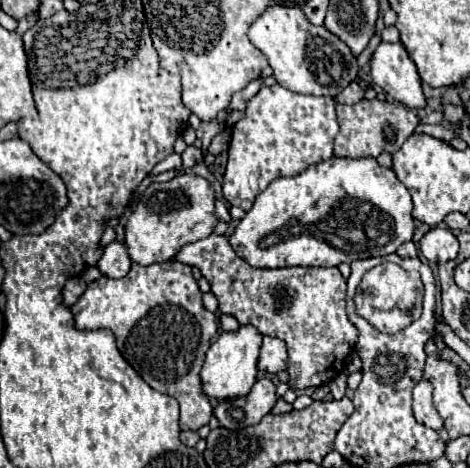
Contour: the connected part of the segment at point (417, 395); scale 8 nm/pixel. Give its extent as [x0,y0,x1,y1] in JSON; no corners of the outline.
[413,378,443,430]

